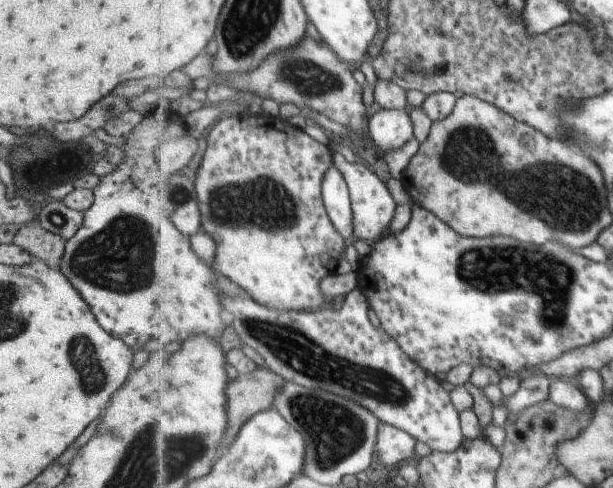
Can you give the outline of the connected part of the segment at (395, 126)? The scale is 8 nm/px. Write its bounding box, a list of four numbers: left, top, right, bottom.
[369,108,415,153]

